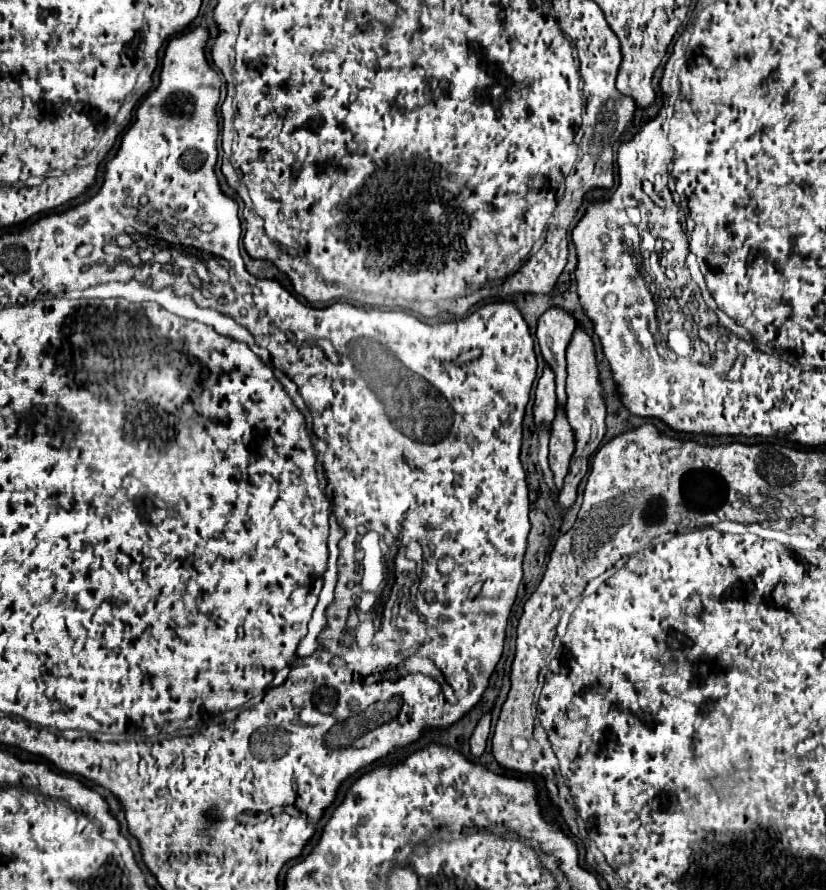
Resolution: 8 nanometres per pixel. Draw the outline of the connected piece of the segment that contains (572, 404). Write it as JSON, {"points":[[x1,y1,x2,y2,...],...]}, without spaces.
{"points":[[581,328,575,330,573,340,567,348,567,374,569,374,567,376,567,420,575,432,575,452,571,456,569,474,565,476,565,486,557,498,557,506,559,506,561,514,565,514,573,506,573,502,577,498,577,486,587,472,589,458,595,454,595,450,599,448,603,434,605,434,605,400,603,400,601,384,599,384,597,366,595,366,593,342]]}

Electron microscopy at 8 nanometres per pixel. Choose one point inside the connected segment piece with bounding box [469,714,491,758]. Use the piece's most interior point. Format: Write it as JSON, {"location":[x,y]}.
{"location":[479,737]}

